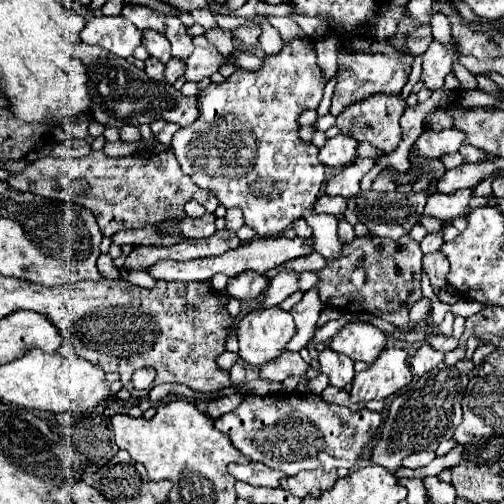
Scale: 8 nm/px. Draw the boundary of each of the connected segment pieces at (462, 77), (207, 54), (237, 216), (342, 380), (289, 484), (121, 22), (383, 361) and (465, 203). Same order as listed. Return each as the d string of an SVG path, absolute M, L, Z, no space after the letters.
M457 56L453 58L452 68L460 83L455 92L465 92L477 88L476 77L458 62Z
M194 48L192 56L186 62L186 74L184 78L188 82L200 82L202 78L212 76L218 66L224 62L224 56L218 50L208 50L208 48Z
M230 208L230 210L226 210L226 216L224 216L224 218L226 218L226 230L236 232L240 226L244 226L240 208Z
M324 348L318 356L320 360L320 372L324 372L330 378L330 384L336 388L344 388L352 376L354 376L354 362L348 356L336 354L330 348Z
M304 470L298 472L296 476L290 478L282 478L280 486L286 490L292 490L298 498L304 498L310 492L318 492L318 490L330 490L334 486L334 482L338 480L336 472L322 472L322 470Z
M94 16L80 32L80 40L98 44L114 56L128 58L134 48L142 44L142 30L138 30L124 16Z
M386 348L378 360L366 370L358 372L352 380L350 398L352 402L386 400L412 380L412 372L406 360L406 350Z
M462 188L462 190L456 190L452 194L440 194L440 192L436 192L436 194L428 196L424 214L440 218L444 222L448 222L452 218L458 218L458 216L464 218L466 210L470 206L472 194L474 194L474 188Z

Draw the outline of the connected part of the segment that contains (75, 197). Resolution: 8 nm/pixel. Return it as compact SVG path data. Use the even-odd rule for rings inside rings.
M94 150L88 156L74 160L46 156L28 164L20 174L10 176L8 182L20 192L30 190L50 200L74 202L88 208L104 236L112 236L126 228L144 228L142 224L152 226L174 216L180 218L190 200L200 202L206 212L214 212L220 204L214 192L198 188L190 176L182 172L176 156L172 156L170 150L142 150L122 158L110 158L104 152Z

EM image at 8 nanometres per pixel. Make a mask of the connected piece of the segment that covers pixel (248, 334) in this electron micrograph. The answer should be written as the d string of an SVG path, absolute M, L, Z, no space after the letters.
M280 306L250 310L238 322L238 354L248 364L266 364L282 354L294 332L294 318Z

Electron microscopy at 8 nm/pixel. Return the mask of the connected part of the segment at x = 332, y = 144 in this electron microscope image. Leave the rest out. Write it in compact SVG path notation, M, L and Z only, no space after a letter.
M344 134L328 138L326 144L320 148L318 160L322 160L322 164L326 164L326 166L342 168L356 160L356 146L358 146L358 142Z

